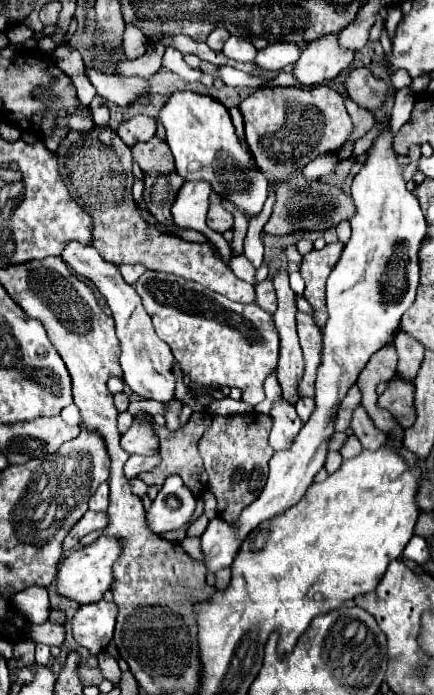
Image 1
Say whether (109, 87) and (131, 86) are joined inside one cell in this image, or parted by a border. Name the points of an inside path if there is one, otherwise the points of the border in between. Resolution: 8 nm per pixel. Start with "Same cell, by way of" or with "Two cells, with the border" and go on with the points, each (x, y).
Same cell, by way of (120, 90)

